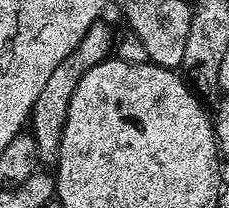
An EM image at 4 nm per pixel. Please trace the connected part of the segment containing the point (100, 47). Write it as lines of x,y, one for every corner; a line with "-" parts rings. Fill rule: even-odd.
100,18
93,22
93,26
89,26
89,30
85,34
85,38
81,38
77,50
73,50
73,54
69,54
69,58
65,58
65,62
61,62
57,66
57,70
53,70
53,74
49,74
49,82
45,82
41,94
37,94
37,102
33,102
29,131
33,139
36,140
40,165
58,165
61,134
65,130
65,118
69,114
69,102
73,98
73,90
77,90
77,82
81,82
81,78
85,78
85,74
89,74
89,70
93,70
93,66
97,66
102,60
108,59
112,55
117,32
114,32
105,20

